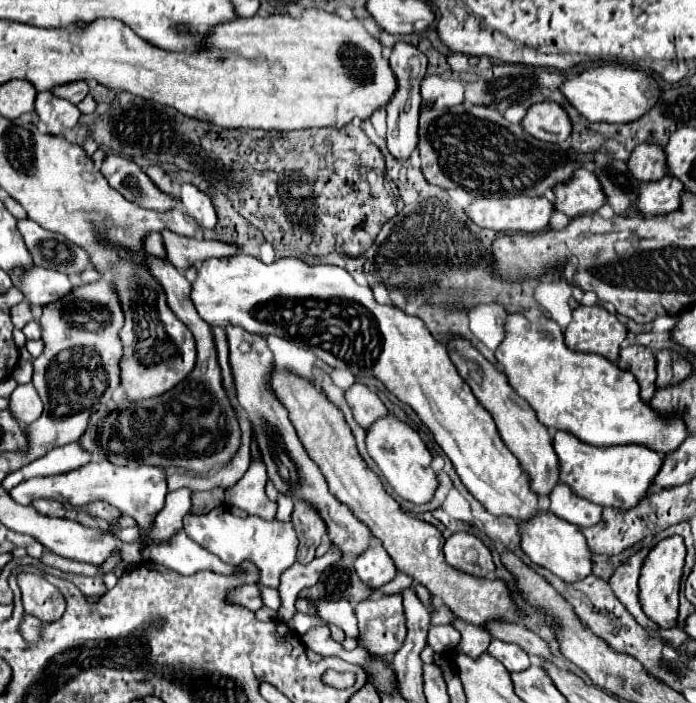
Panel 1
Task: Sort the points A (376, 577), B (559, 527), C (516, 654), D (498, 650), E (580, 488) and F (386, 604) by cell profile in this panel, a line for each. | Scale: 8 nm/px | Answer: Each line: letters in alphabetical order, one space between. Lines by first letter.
A
B
C D
E
F

